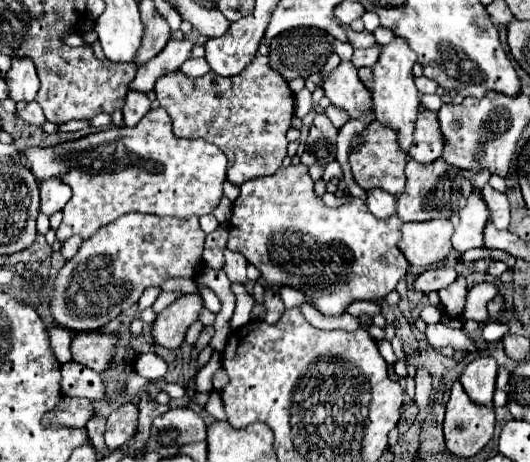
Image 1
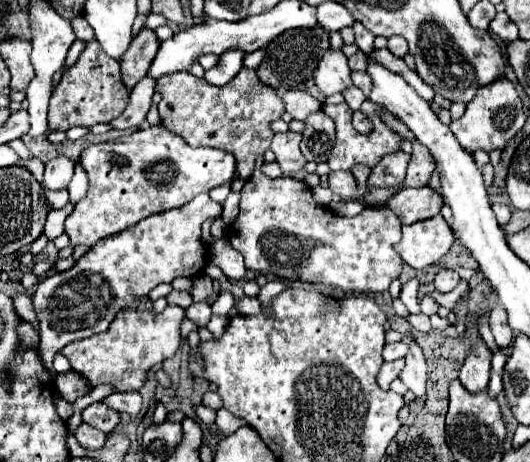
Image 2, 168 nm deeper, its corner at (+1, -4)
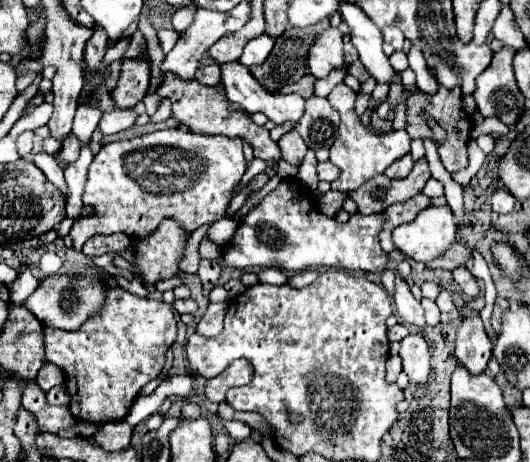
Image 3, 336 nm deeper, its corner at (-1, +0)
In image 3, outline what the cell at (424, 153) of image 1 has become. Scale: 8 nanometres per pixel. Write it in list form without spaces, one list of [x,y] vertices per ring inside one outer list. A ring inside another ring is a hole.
[[[419,159],[413,171],[405,179],[387,179],[385,175],[377,175],[363,183],[359,189],[351,191],[351,199],[357,203],[359,213],[371,215],[377,211],[385,211],[393,203],[403,203],[409,197],[421,193],[427,179],[431,177],[427,159]]]

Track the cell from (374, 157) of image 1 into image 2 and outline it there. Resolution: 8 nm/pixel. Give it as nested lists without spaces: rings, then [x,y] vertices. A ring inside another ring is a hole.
[[[399,151],[393,155],[385,155],[381,163],[373,169],[373,175],[369,175],[367,187],[377,189],[377,187],[397,187],[401,179],[405,179],[405,169],[409,163],[409,155]]]

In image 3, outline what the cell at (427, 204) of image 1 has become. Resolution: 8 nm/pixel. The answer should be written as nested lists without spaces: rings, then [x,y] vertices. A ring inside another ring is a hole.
[[[419,193],[419,195],[411,197],[407,203],[395,203],[391,207],[387,207],[387,211],[385,211],[387,227],[393,229],[393,227],[397,227],[401,223],[413,221],[419,215],[419,211],[427,209],[429,205],[431,205],[431,199],[427,195],[423,195],[423,193]]]

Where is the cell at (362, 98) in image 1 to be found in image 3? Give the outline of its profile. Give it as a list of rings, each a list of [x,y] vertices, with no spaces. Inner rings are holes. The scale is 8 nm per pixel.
[[[329,27],[317,37],[315,45],[309,49],[307,67],[315,77],[327,77],[333,69],[347,67],[343,57],[343,35],[339,29]]]

